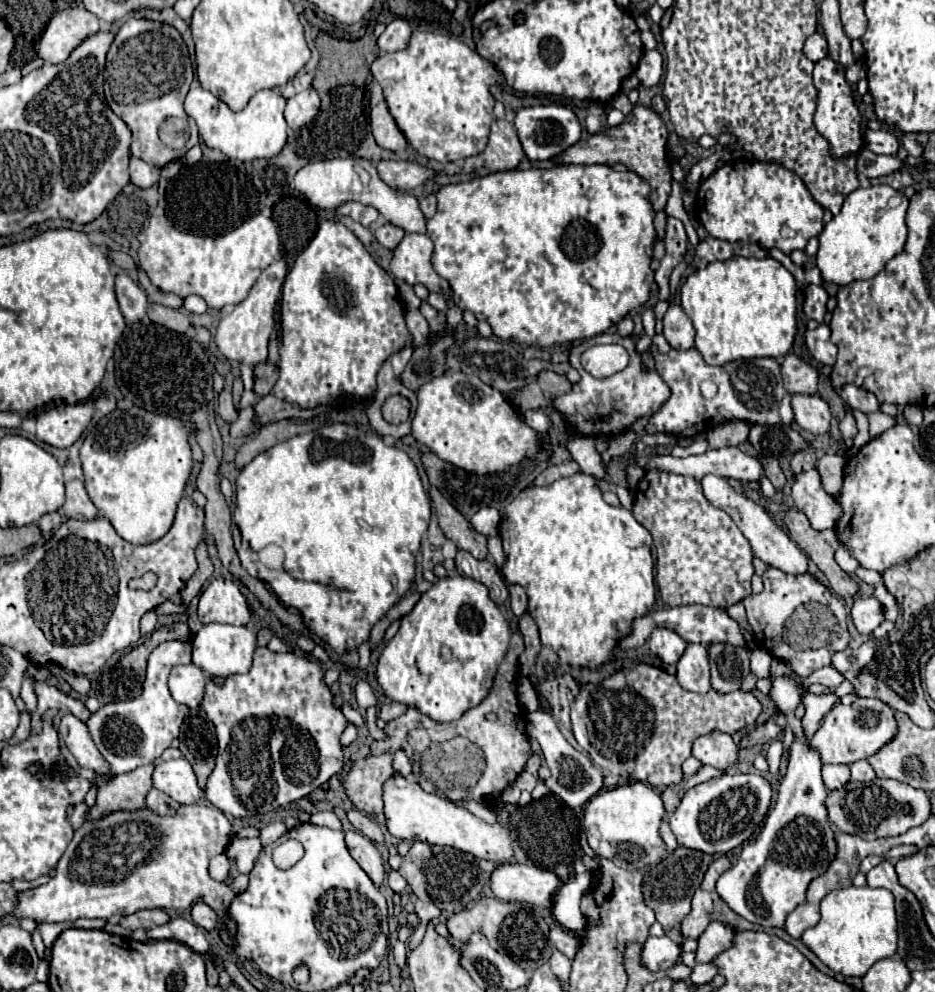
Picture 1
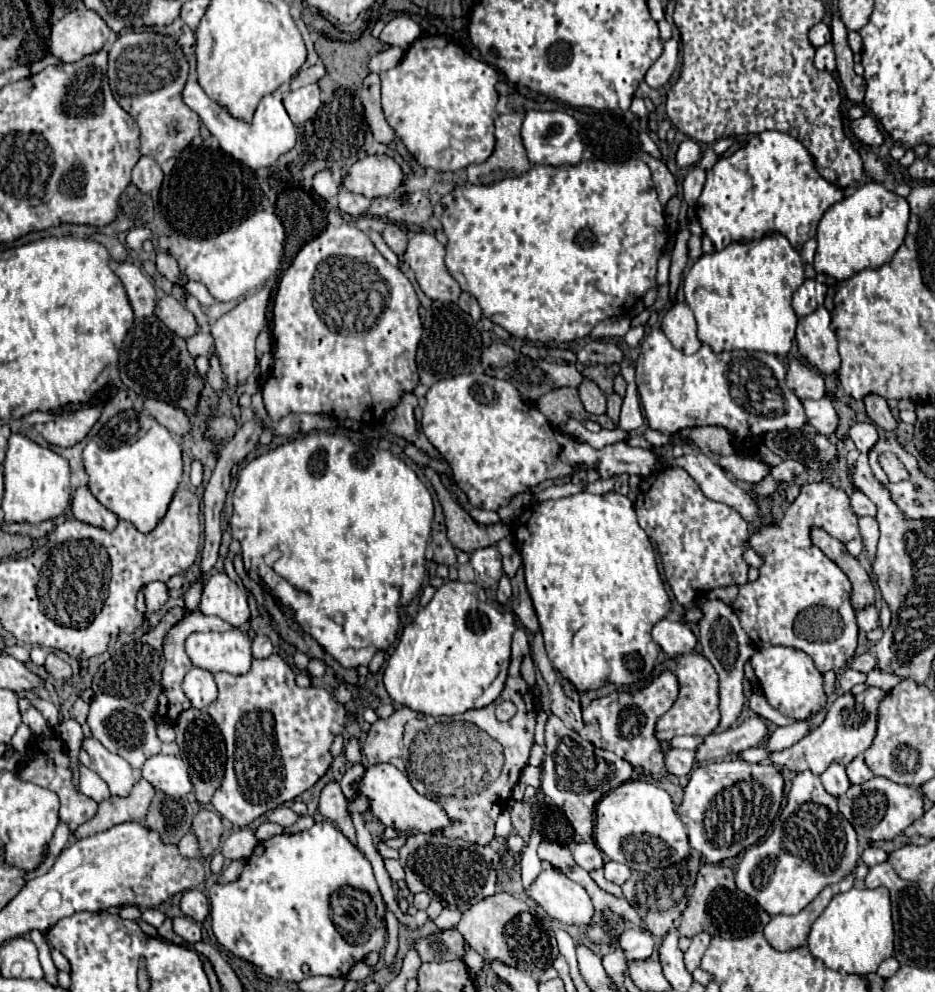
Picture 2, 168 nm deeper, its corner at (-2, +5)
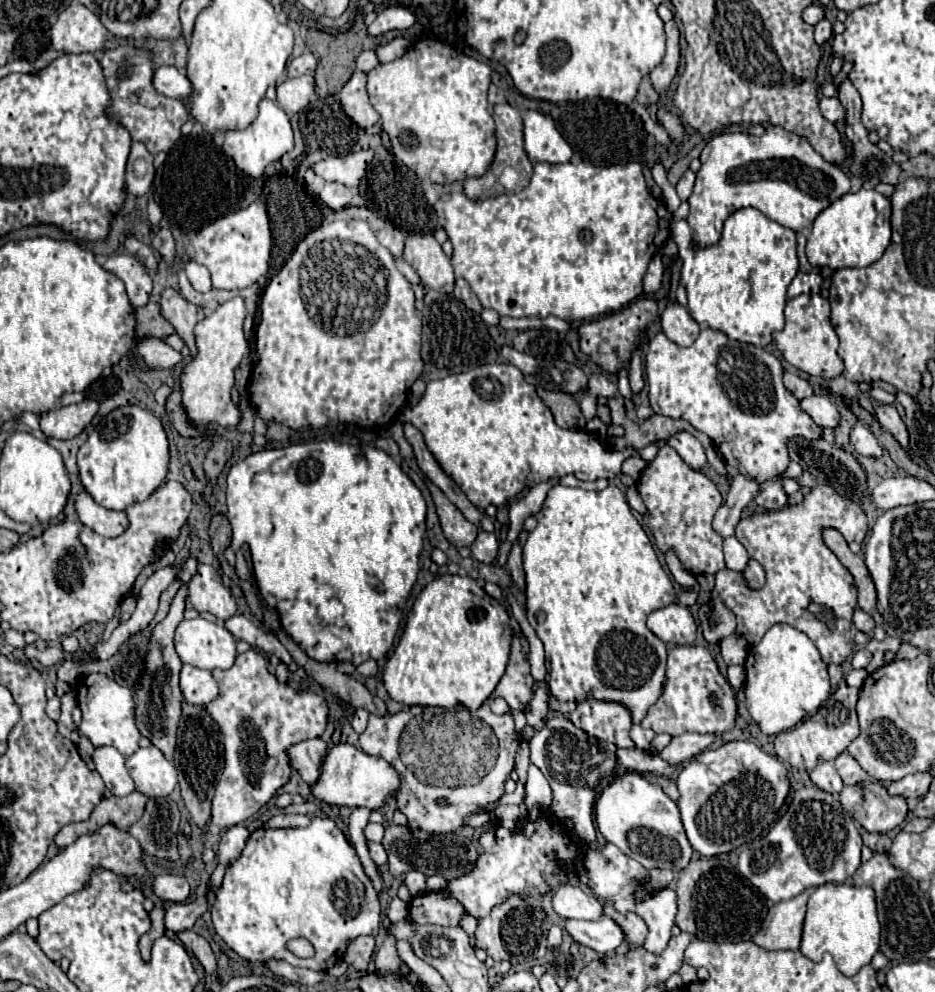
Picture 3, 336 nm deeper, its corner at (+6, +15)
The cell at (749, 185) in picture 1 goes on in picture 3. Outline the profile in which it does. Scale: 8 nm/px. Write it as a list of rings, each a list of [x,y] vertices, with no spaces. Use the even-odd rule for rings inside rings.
[[[768,126],[764,136],[750,136],[740,132],[726,132],[714,136],[706,148],[700,154],[700,170],[696,174],[696,184],[692,190],[692,196],[688,198],[690,214],[688,224],[692,228],[692,244],[698,248],[714,246],[722,236],[722,224],[724,220],[740,210],[740,208],[756,208],[762,214],[766,214],[770,220],[792,228],[796,232],[802,232],[812,226],[816,216],[826,210],[832,202],[842,198],[850,192],[850,178],[832,162],[826,162],[814,148],[808,144],[806,138],[786,132],[780,126]]]

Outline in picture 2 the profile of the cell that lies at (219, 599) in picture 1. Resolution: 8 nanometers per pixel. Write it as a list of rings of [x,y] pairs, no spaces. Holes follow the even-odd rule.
[[[216,572],[210,576],[204,584],[198,608],[202,614],[214,614],[232,626],[242,626],[250,620],[246,594],[226,576],[226,572]]]

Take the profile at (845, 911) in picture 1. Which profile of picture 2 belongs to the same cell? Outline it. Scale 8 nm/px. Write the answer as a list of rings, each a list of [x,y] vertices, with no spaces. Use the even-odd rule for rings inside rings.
[[[852,888],[836,894],[826,910],[812,924],[808,946],[814,958],[822,960],[826,968],[842,974],[868,974],[876,972],[882,960],[894,954],[894,926],[890,914],[890,892],[878,888]]]

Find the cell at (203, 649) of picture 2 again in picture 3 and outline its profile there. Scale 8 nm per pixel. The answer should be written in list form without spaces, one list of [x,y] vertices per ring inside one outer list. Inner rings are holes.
[[[204,618],[182,620],[176,628],[174,646],[184,664],[204,670],[226,670],[236,658],[234,636],[222,624]]]

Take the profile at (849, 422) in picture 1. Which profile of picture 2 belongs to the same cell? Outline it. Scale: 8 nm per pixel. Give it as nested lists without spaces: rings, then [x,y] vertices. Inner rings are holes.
[[[856,422],[850,428],[848,436],[852,438],[852,442],[856,444],[856,448],[860,452],[868,452],[878,440],[878,430],[876,430],[876,426],[872,422]]]

